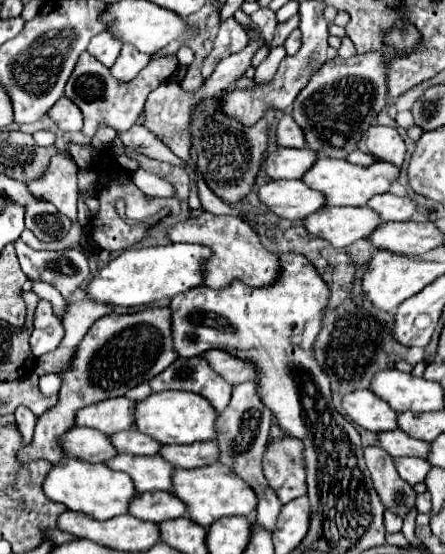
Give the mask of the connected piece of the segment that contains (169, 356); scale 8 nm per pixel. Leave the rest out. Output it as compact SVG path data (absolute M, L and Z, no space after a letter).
M150 307L146 311L130 315L110 313L100 317L78 345L72 369L60 375L62 387L58 405L38 419L34 439L26 449L20 451L18 459L22 463L32 459L46 459L50 463L58 463L60 459L64 459L64 451L60 451L58 437L74 427L76 411L90 403L124 395L130 387L150 381L152 377L162 373L168 365L174 363L174 359L178 359L178 355L174 351L170 307Z

